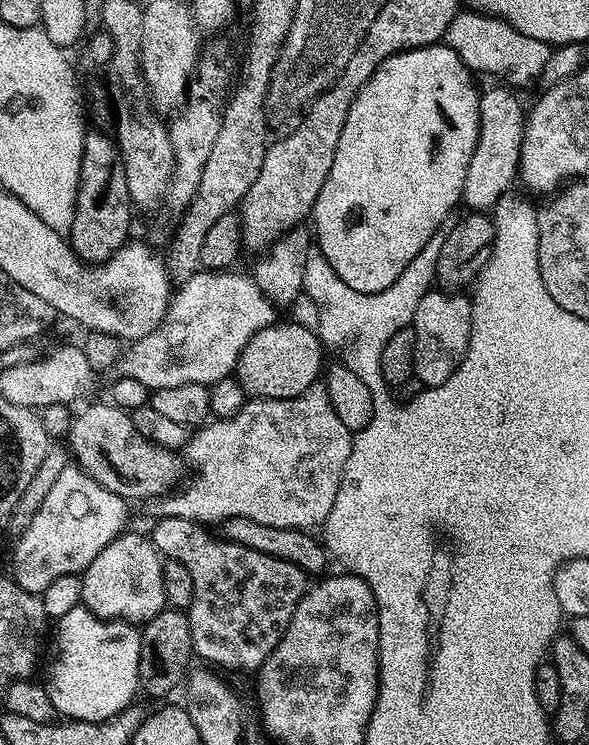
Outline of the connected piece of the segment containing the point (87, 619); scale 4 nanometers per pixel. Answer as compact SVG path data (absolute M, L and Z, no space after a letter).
M83 606L59 617L57 624L56 657L46 679L50 702L54 702L57 713L70 720L97 724L129 707L141 687L141 633L123 620L103 620Z

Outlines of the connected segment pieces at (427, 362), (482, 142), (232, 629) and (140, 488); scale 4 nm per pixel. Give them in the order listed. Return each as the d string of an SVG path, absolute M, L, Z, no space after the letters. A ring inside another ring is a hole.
M429 290L418 304L411 321L416 332L414 342L414 376L424 388L436 388L456 367L468 349L472 333L472 302L467 295L456 290Z
M497 85L481 93L479 138L467 166L462 194L463 203L468 204L472 210L491 209L511 189L509 186L512 180L515 181L519 171L526 110L517 98L519 95L511 87Z
M161 516L155 521L150 539L161 557L182 562L190 570L194 584L194 596L186 610L189 620L192 651L197 657L209 660L220 668L237 668L240 672L255 673L266 662L266 658L278 646L294 610L310 587L309 577L298 566L290 562L247 548L241 544L229 544L211 536L202 524L177 516Z
M111 402L92 404L81 416L79 413L72 421L66 443L75 463L90 474L94 482L106 486L106 490L123 496L129 502L142 499L148 502L169 495L179 485L176 483L185 468L181 457L173 449L151 444L136 429L131 415Z

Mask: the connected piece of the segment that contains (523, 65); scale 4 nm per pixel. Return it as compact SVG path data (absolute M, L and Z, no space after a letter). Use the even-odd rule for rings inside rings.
M475 10L457 11L456 17L444 32L443 43L458 54L469 72L489 72L492 76L501 76L501 81L516 90L526 87L531 80L539 81L543 67L553 53L549 44L538 38L530 38L530 34L510 26L508 21Z

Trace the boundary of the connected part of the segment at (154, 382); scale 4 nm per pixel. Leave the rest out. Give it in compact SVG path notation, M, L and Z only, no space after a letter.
M197 270L185 284L175 289L168 305L168 313L150 334L135 341L122 357L123 375L138 378L142 386L150 390L166 386L186 386L187 384L217 384L222 378L232 376L238 358L258 330L277 323L277 309L271 300L264 297L251 275L239 276L235 270Z

